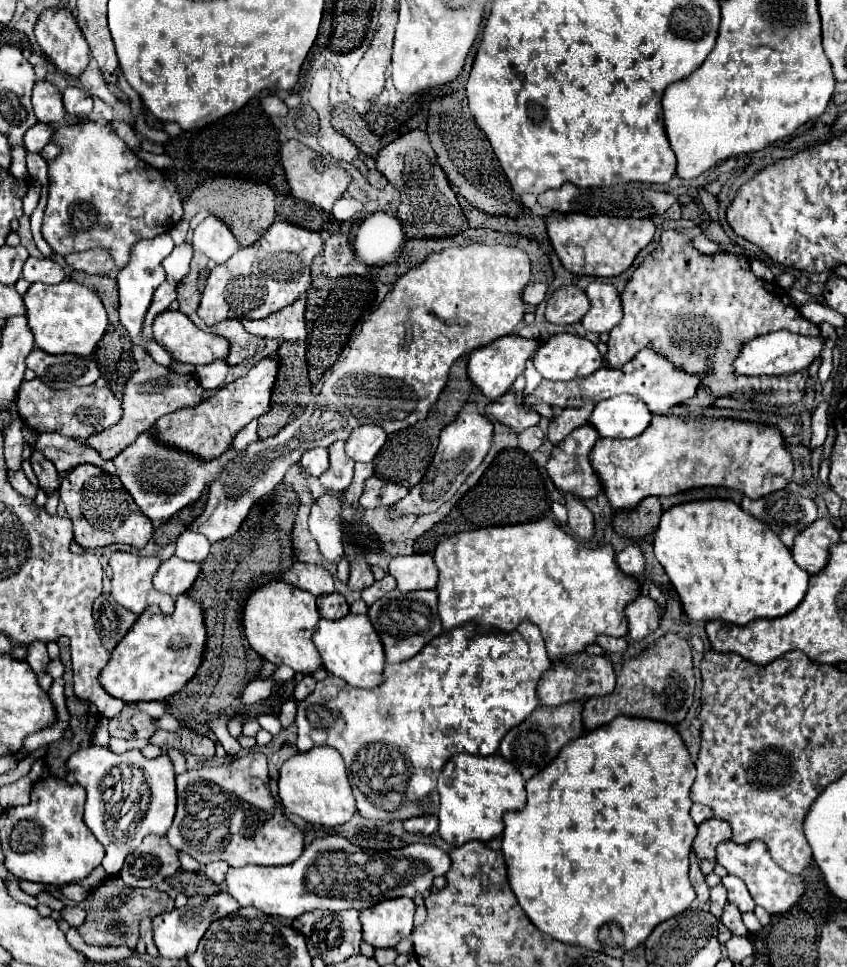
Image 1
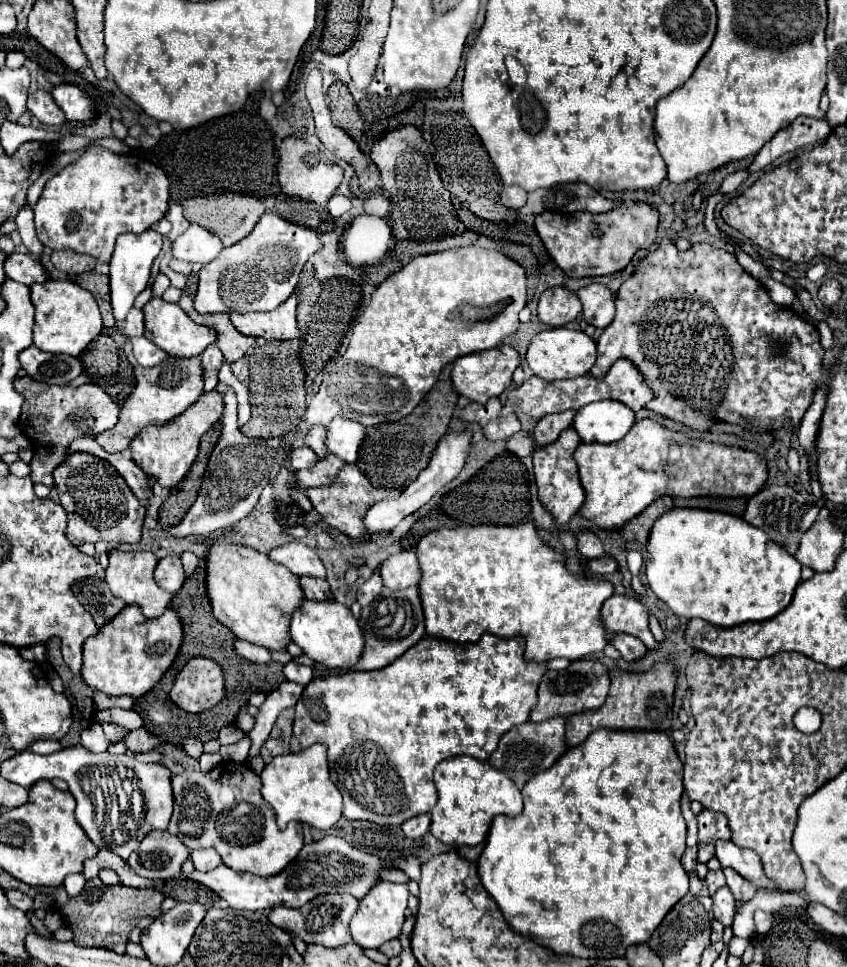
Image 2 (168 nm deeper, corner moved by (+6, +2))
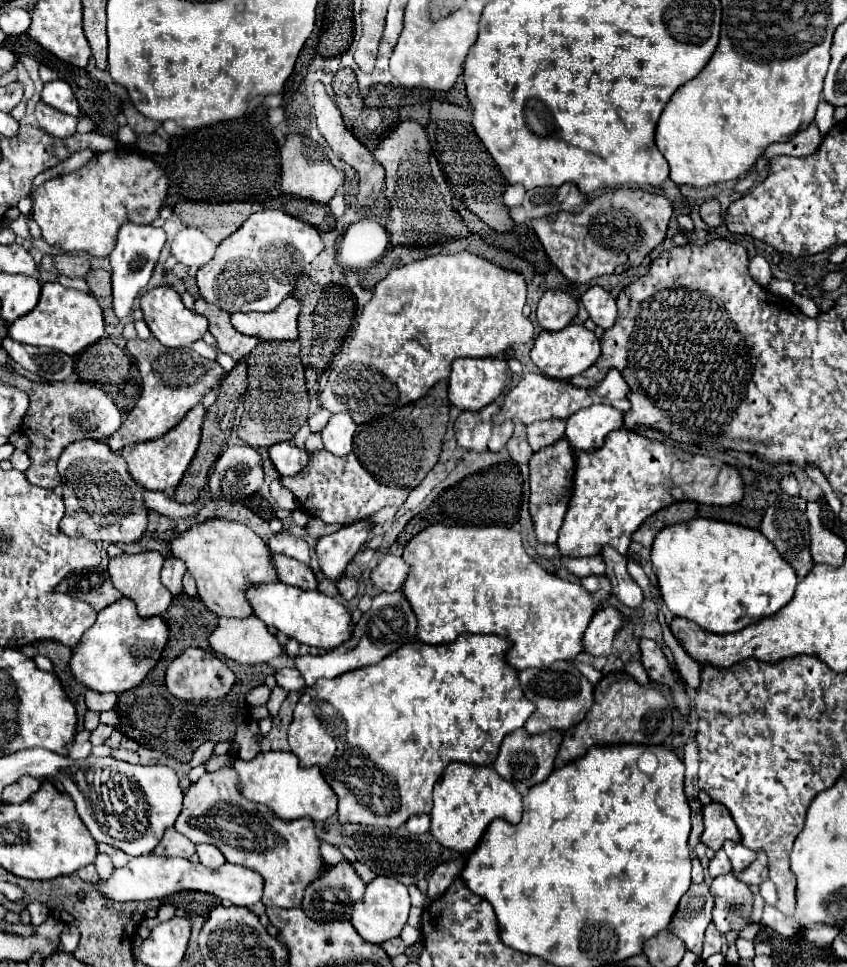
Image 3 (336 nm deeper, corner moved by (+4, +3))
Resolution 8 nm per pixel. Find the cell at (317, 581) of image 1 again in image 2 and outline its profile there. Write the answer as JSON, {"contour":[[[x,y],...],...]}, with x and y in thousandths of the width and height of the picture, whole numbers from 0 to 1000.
{"contour":[[[341,560],[341,563],[332,563],[325,565],[318,575],[339,585],[348,596],[372,596],[372,598],[384,598],[384,585],[377,579],[374,571],[355,560]]]}

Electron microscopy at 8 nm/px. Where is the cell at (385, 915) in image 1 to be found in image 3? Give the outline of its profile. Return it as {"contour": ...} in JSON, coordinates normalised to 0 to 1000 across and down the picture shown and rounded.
{"contour":[[[450,905],[450,907],[443,907],[433,915],[433,921],[431,921],[429,930],[417,936],[414,954],[417,954],[417,959],[421,961],[421,965],[426,967],[429,973],[450,977],[452,973],[471,969],[476,957],[481,954],[483,940],[485,940],[485,932],[483,932],[481,917],[473,915],[473,913],[469,913],[469,911],[464,911],[462,907],[452,907]]]}

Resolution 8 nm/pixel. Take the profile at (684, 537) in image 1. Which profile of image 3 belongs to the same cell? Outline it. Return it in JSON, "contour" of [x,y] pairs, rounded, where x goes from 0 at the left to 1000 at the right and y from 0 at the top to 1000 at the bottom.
{"contour":[[[832,535],[776,551],[769,582],[790,632],[839,655],[868,655],[915,636],[936,619],[941,605],[939,588],[898,549]]]}

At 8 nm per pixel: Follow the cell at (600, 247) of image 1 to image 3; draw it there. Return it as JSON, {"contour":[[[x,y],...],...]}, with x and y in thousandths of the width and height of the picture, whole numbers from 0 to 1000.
{"contour":[[[724,195],[698,206],[686,220],[658,220],[653,224],[629,226],[629,237],[648,270],[679,293],[693,293],[707,284],[736,282],[754,274],[785,245],[795,220],[792,208],[783,202]]]}

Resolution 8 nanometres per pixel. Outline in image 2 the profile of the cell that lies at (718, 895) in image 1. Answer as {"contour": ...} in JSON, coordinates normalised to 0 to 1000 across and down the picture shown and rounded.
{"contour":[[[849,898],[849,900],[837,900],[837,904],[835,904],[835,908],[832,908],[832,912],[835,912],[835,918],[837,918],[837,925],[844,925],[851,916],[856,916],[856,906],[854,906],[854,900]]]}

